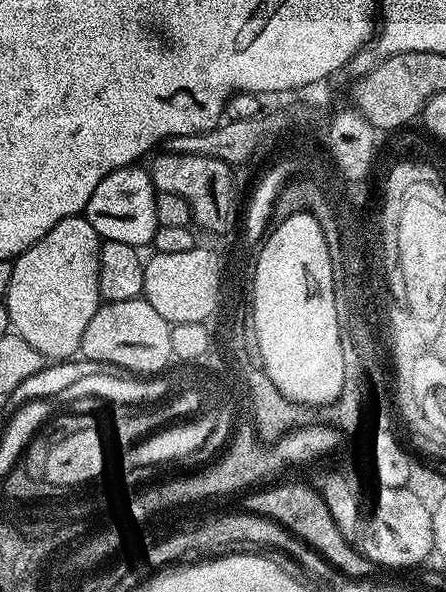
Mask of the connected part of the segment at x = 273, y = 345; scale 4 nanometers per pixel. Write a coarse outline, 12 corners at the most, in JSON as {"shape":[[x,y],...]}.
{"shape":[[305,212],[256,257],[259,346],[279,394],[343,388],[334,270]]}

